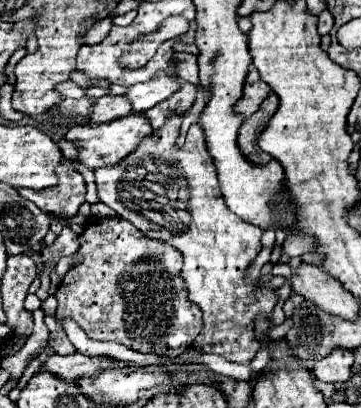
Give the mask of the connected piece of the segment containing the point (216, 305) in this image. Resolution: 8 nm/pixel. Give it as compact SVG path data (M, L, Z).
M172 114L162 126L162 130L144 138L140 146L130 156L126 156L120 164L98 168L94 172L98 198L106 206L110 206L118 216L132 222L138 230L142 230L146 238L168 242L180 250L184 258L182 278L188 286L188 298L190 302L198 304L200 310L204 312L204 328L198 334L194 346L206 354L218 354L230 362L248 364L250 360L254 360L256 352L260 350L260 340L258 340L258 334L254 332L254 320L258 316L268 320L278 302L278 294L274 288L246 278L246 270L252 266L254 258L262 248L260 244L262 230L254 224L244 222L226 206L218 186L214 160L206 150L206 142L202 136L204 132L198 124L194 124L188 130L186 144L182 148L176 146L180 124L182 124L182 116Z

